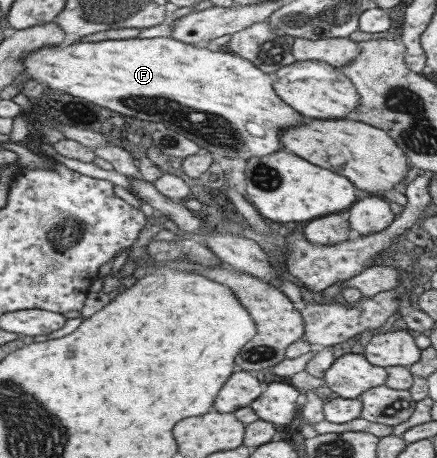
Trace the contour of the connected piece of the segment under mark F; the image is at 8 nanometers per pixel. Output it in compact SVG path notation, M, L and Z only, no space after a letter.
M133 38L129 40L103 40L101 42L75 42L61 48L61 46L47 46L40 50L35 50L30 54L27 54L22 59L22 73L21 75L30 80L39 83L47 91L59 90L69 94L69 96L75 96L75 98L81 98L81 103L89 102L93 105L101 106L101 108L107 108L111 110L111 114L115 116L129 116L135 117L140 120L149 120L149 122L161 122L165 129L173 130L185 138L189 138L199 146L199 148L205 148L208 152L215 152L219 156L230 159L243 159L247 160L251 156L263 156L275 152L279 148L279 140L277 140L277 130L281 130L283 126L287 124L299 124L306 120L303 116L299 115L295 110L291 110L287 104L283 104L271 90L271 76L270 74L260 72L255 66L252 66L247 60L232 55L230 52L211 51L205 49L203 46L190 45L187 43L179 42L173 38Z

